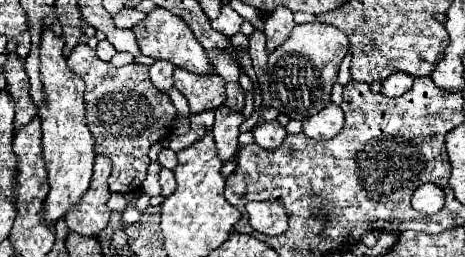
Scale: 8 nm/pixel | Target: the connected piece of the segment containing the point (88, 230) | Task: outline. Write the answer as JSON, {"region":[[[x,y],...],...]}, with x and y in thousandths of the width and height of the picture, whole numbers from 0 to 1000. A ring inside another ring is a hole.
{"region":[[[206,603],[202,689],[198,689],[189,743],[142,829],[142,868],[151,899],[163,899],[185,922],[202,922],[232,875],[232,852],[237,852],[232,689],[237,689],[232,611]]]}

